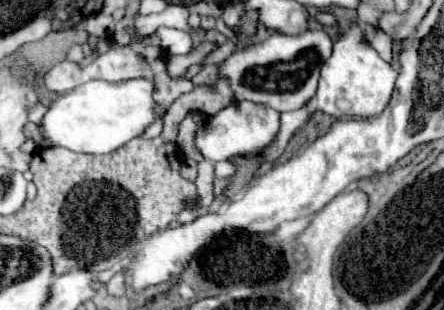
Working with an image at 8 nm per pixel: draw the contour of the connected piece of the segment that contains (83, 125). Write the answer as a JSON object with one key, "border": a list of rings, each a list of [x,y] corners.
{"border":[[[90,80],[76,86],[70,92],[58,94],[48,104],[48,110],[38,124],[40,148],[62,146],[84,154],[108,154],[140,136],[144,128],[154,120],[154,100],[150,80],[126,80],[110,84],[104,80]]]}

